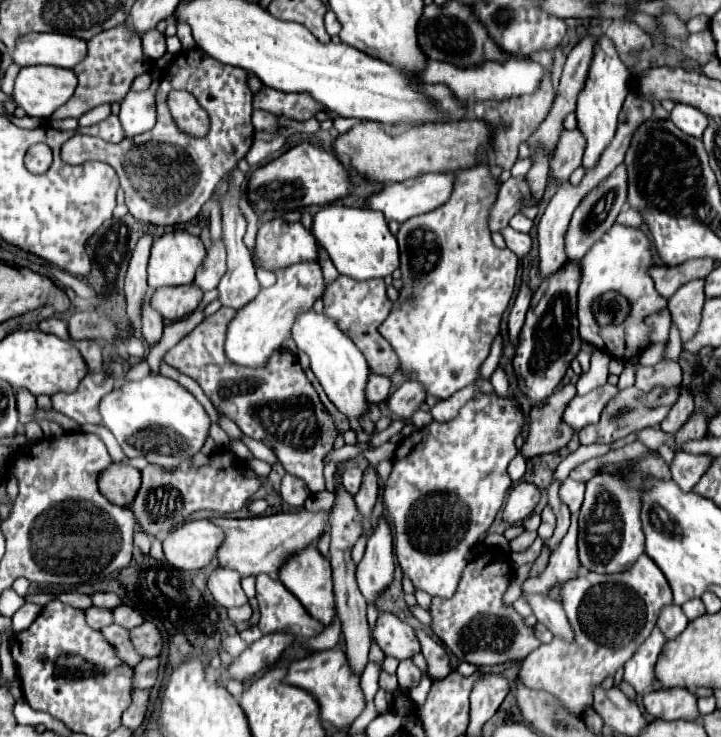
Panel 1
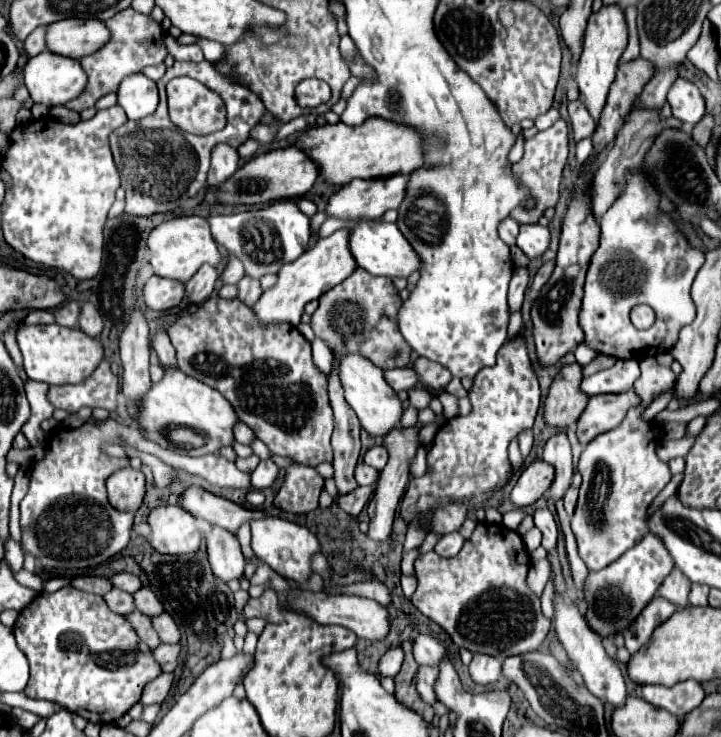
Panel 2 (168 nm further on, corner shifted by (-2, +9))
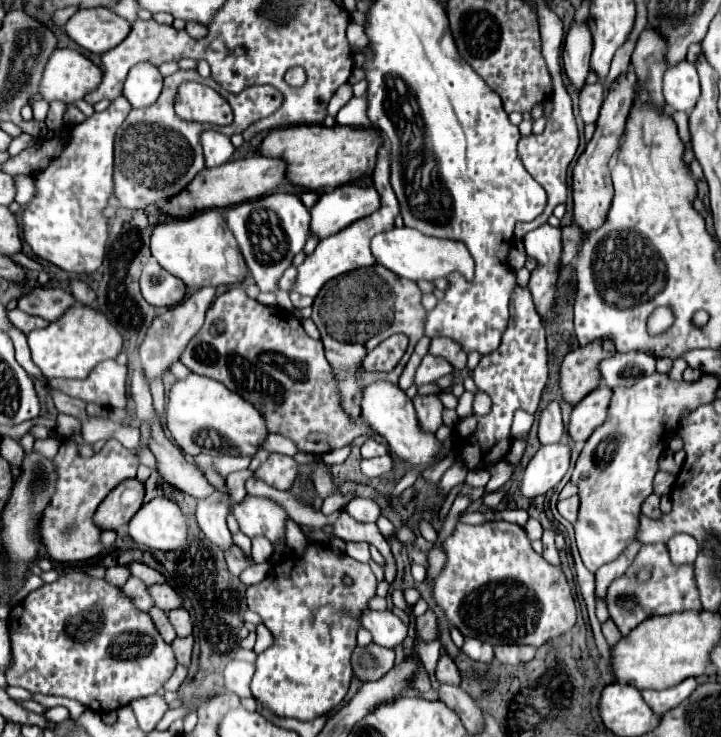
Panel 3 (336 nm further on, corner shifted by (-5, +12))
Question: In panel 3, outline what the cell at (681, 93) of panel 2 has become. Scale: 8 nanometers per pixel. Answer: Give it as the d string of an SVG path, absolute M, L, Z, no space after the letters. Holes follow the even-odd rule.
M688 60L674 64L664 74L664 98L672 110L690 112L700 98L700 84L696 66Z

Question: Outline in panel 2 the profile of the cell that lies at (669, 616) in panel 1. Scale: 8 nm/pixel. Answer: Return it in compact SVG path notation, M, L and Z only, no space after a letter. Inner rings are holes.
M673 569L673 571L669 573L669 577L663 581L663 585L659 587L659 595L661 595L663 599L667 599L669 603L677 605L679 609L689 607L689 603L687 603L689 591L691 591L691 583L689 583L687 577L685 577L681 571L677 571L677 569Z

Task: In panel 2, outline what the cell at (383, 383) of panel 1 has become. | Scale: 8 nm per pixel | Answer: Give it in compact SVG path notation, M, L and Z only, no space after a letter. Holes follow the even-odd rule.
M405 367L405 369L389 369L385 371L385 381L399 393L403 389L413 389L415 383L417 383L417 375L415 371L411 371L411 367Z

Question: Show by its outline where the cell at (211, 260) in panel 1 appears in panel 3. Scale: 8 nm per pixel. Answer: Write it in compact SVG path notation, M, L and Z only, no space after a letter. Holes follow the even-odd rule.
M206 286L206 288L200 288L198 292L194 292L192 296L188 296L186 300L182 300L180 304L168 308L166 312L158 314L152 322L152 326L148 328L146 332L146 338L140 346L140 362L142 362L142 370L146 372L146 380L152 382L154 378L162 378L172 362L180 360L186 344L192 340L192 336L202 328L204 324L204 312L206 308L212 304L214 300L214 288L212 286Z

